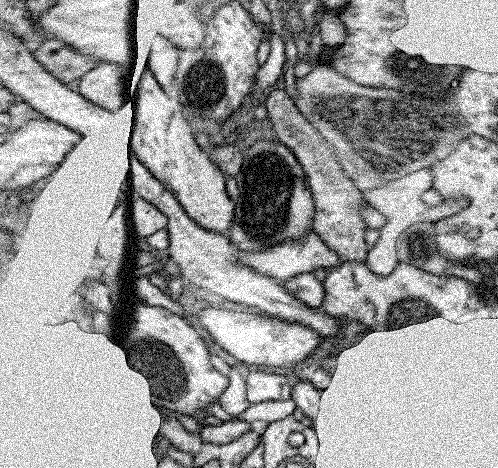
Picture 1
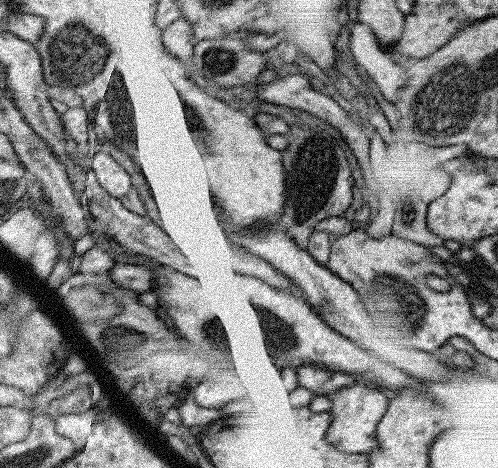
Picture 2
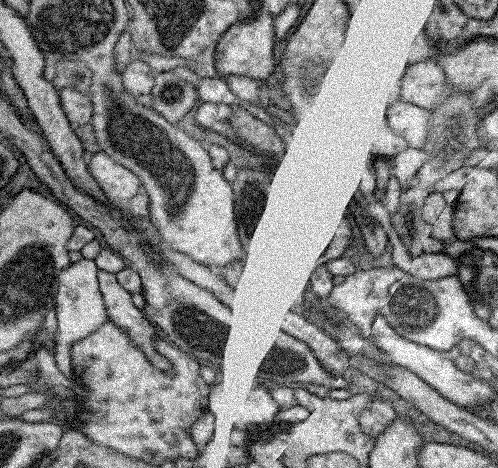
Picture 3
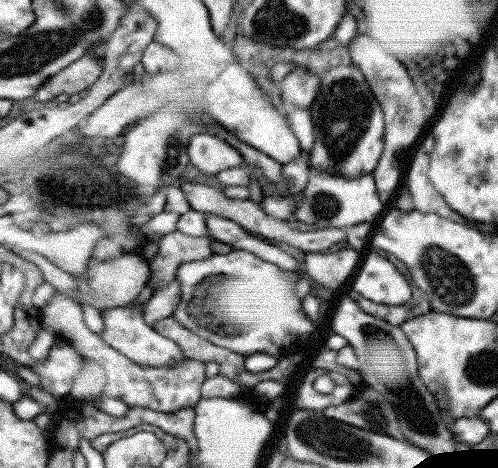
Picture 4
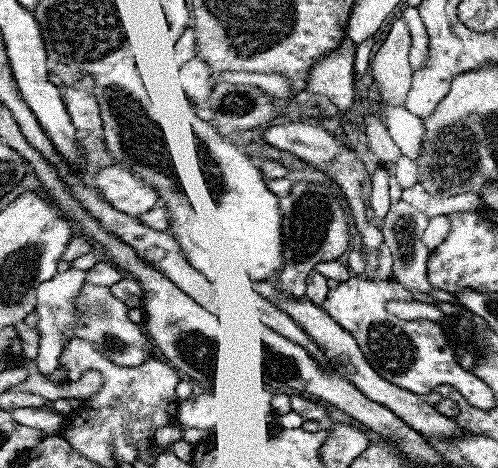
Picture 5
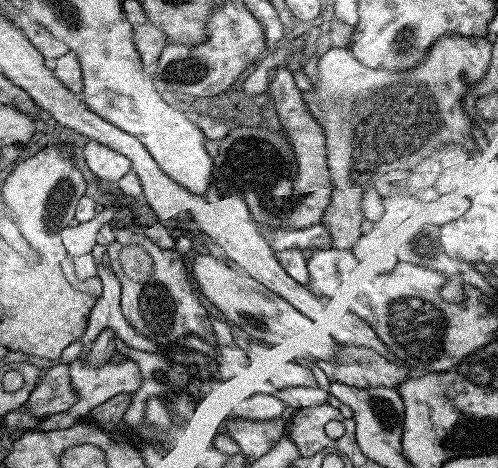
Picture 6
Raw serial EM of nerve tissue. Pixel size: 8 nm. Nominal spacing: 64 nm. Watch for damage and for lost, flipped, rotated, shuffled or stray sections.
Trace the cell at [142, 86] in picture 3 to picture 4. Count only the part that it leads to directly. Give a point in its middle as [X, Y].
[220, 6]

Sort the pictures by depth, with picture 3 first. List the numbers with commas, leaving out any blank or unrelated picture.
3, 5, 2, 6, 1, 4

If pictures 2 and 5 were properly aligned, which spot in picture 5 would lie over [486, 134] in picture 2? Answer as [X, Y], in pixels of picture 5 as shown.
[492, 188]

